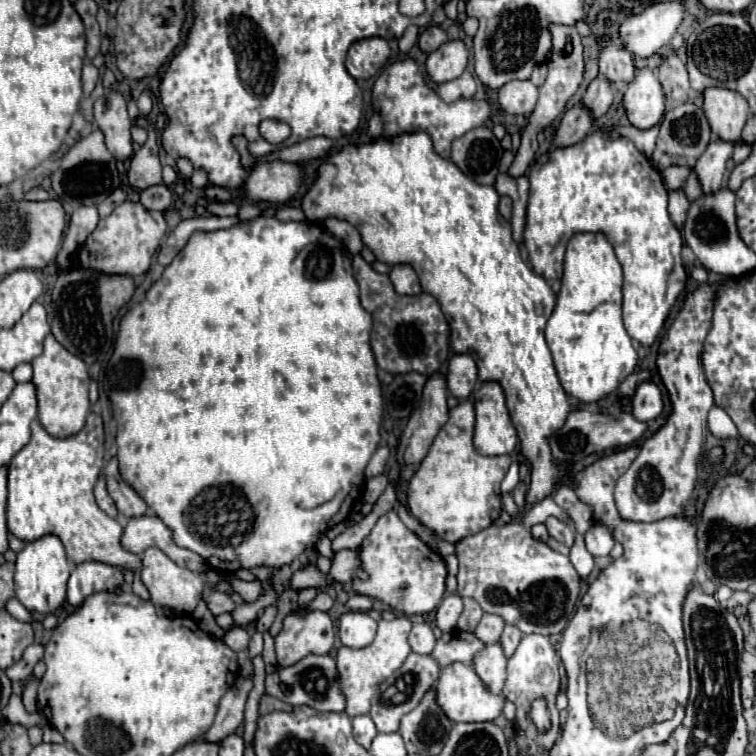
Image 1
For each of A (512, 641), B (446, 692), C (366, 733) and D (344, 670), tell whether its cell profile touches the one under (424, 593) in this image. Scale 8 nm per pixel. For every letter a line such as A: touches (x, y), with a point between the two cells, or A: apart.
A: apart
B: apart
C: apart
D: touches (404, 615)

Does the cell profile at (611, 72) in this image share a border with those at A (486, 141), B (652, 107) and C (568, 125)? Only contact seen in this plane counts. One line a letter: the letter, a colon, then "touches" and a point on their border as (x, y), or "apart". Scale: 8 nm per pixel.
A: apart
B: touches (634, 77)
C: apart

